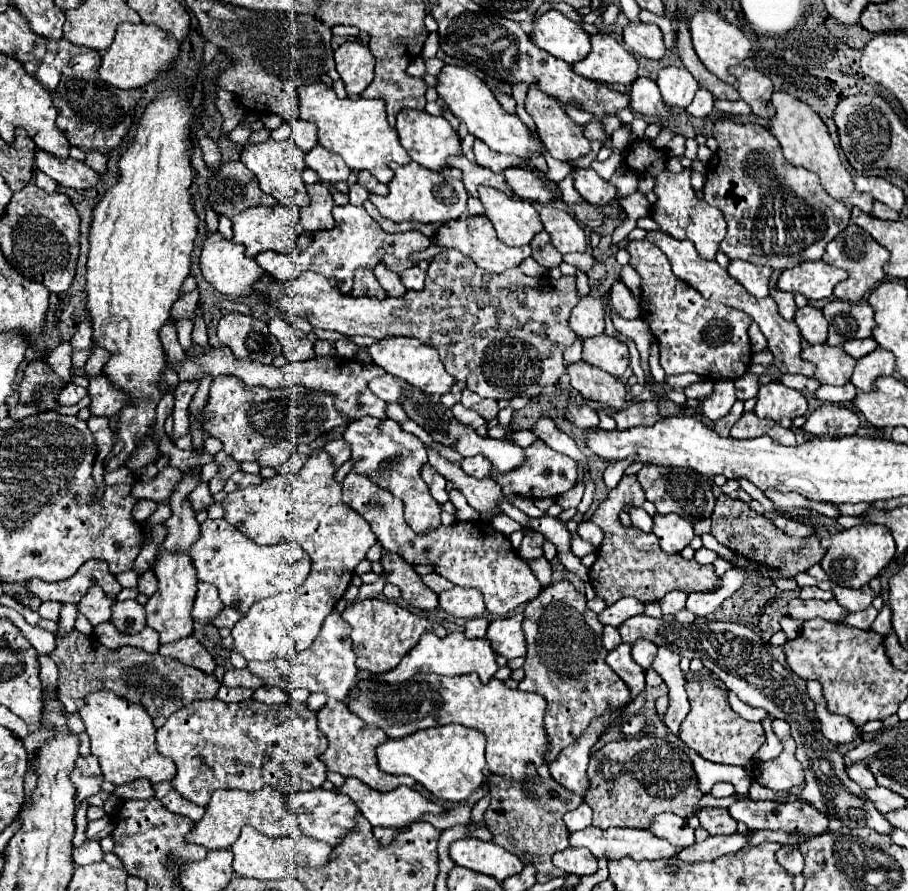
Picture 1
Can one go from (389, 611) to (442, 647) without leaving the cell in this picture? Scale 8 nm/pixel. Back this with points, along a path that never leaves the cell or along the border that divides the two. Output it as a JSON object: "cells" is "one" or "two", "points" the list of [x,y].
{"cells":"two","points":[[398,665],[403,656],[408,654],[411,648],[417,645],[417,642],[419,642],[425,632],[434,632],[438,637],[445,637],[448,633]]}

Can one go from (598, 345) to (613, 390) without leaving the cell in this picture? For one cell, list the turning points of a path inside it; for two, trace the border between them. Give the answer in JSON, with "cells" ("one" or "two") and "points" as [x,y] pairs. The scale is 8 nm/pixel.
{"cells":"two","points":[[582,359],[587,364],[596,366],[598,369],[604,370],[607,374],[611,374],[611,376],[619,379]]}

